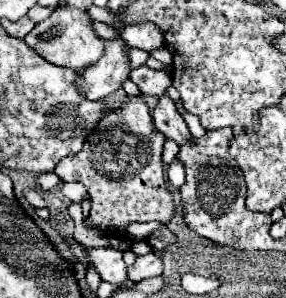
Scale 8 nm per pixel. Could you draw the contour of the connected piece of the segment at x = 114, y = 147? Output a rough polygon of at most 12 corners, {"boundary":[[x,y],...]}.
{"boundary":[[145,97],[107,109],[55,167],[91,197],[87,227],[173,217]]}

